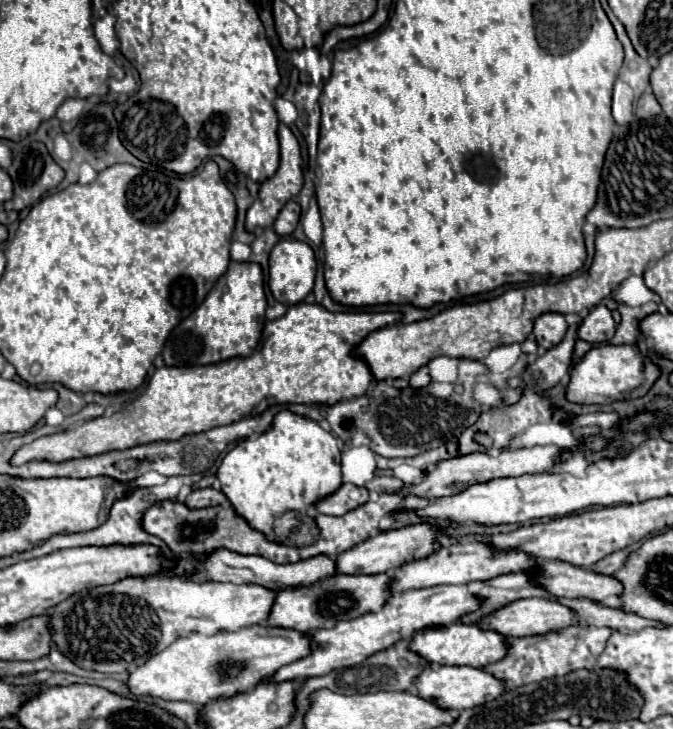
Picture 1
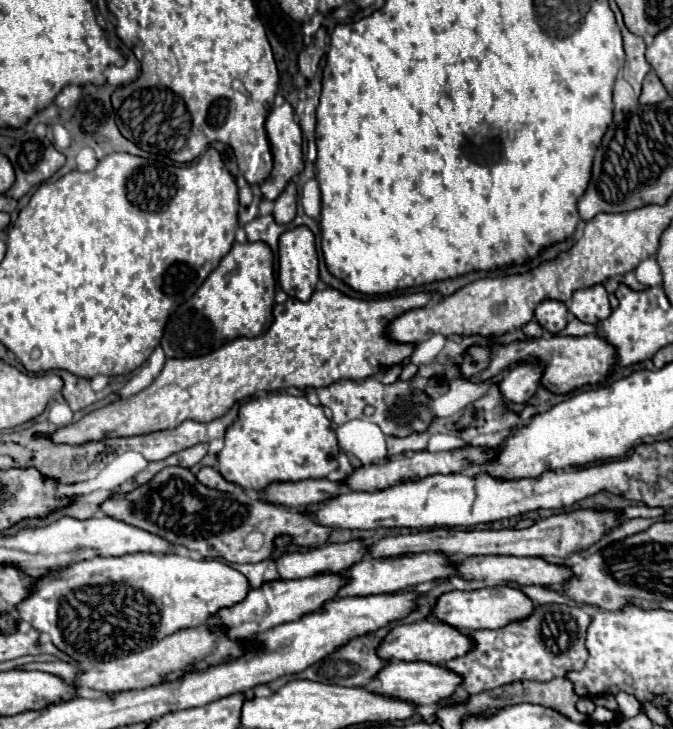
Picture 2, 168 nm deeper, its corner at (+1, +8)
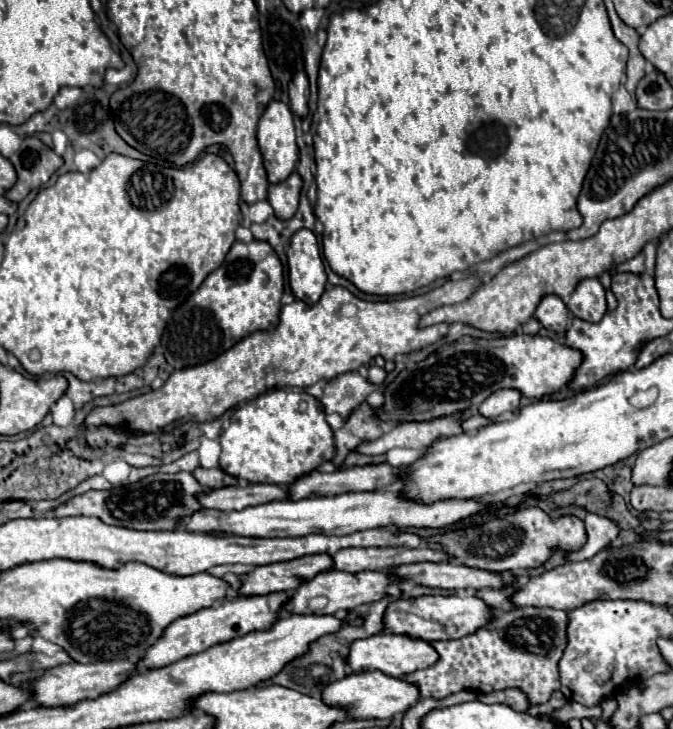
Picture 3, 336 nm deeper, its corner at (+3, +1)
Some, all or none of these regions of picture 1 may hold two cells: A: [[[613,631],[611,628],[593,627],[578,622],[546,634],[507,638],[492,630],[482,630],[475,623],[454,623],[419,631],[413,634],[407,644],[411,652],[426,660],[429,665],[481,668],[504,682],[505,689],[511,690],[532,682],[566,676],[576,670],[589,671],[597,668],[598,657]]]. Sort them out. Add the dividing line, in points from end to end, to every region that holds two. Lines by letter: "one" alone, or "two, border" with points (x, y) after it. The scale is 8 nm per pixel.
A: two, border (506, 637), (505, 648), (507, 650), (505, 654), (500, 659), (480, 667)

